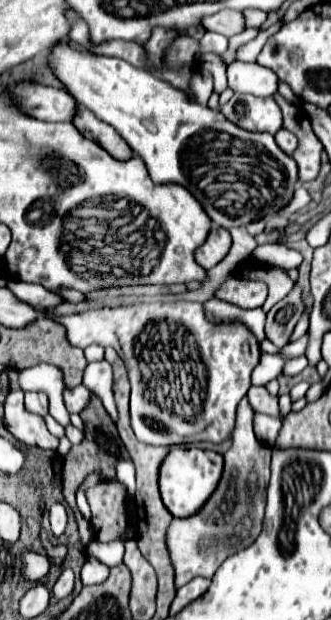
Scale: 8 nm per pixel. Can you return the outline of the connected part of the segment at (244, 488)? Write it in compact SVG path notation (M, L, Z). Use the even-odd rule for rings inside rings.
M247 397L241 399L239 407L237 407L237 421L235 421L235 429L231 435L231 449L223 455L225 463L223 463L223 473L221 479L217 483L217 489L213 491L213 495L207 499L207 503L191 517L175 517L165 533L165 543L167 543L167 551L169 551L169 561L171 567L175 571L175 587L181 587L185 583L189 583L195 577L207 577L211 579L213 573L217 571L217 567L235 551L241 551L245 547L249 547L255 539L257 533L261 531L261 521L263 521L263 513L265 513L265 485L269 483L269 457L271 457L271 447L269 445L261 445L253 433L253 409L247 401ZM221 523L227 523L225 531L227 531L227 541L221 529Z

